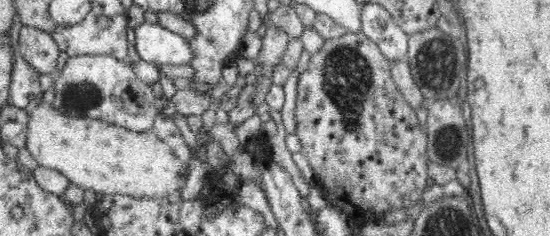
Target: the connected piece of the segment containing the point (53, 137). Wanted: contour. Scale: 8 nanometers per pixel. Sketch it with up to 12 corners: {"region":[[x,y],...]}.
{"region":[[39,104],[26,147],[103,195],[161,198],[185,166],[153,130]]}

